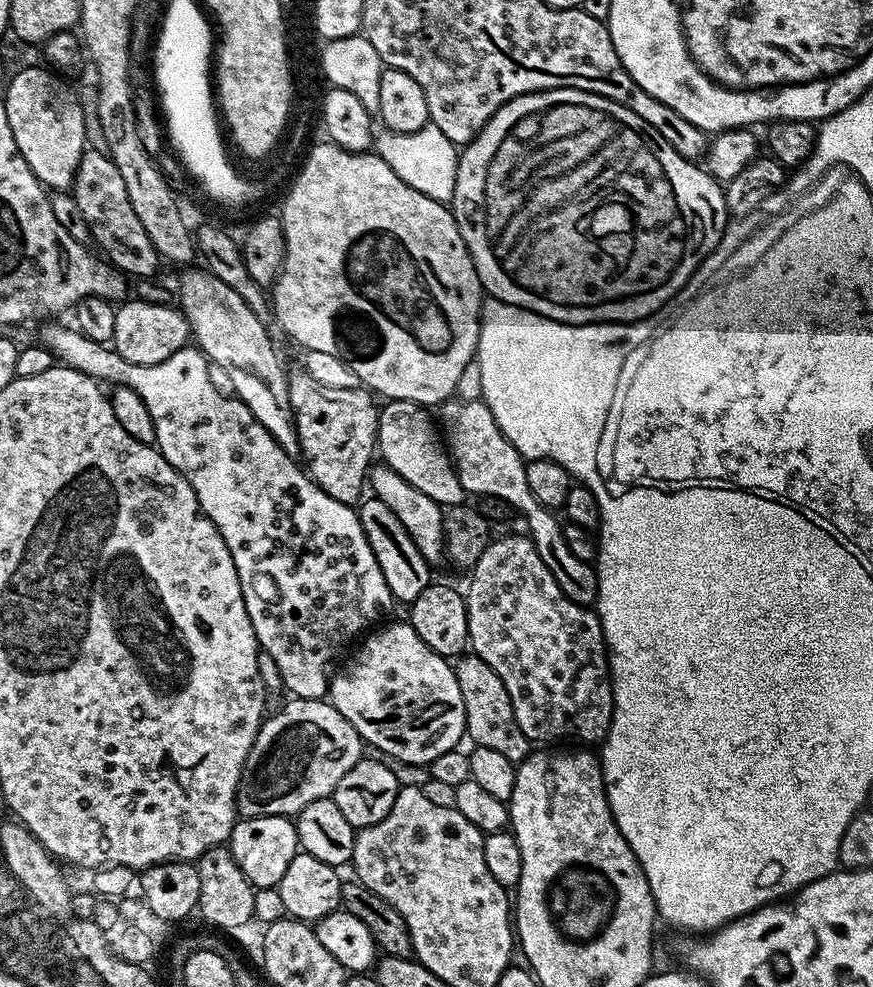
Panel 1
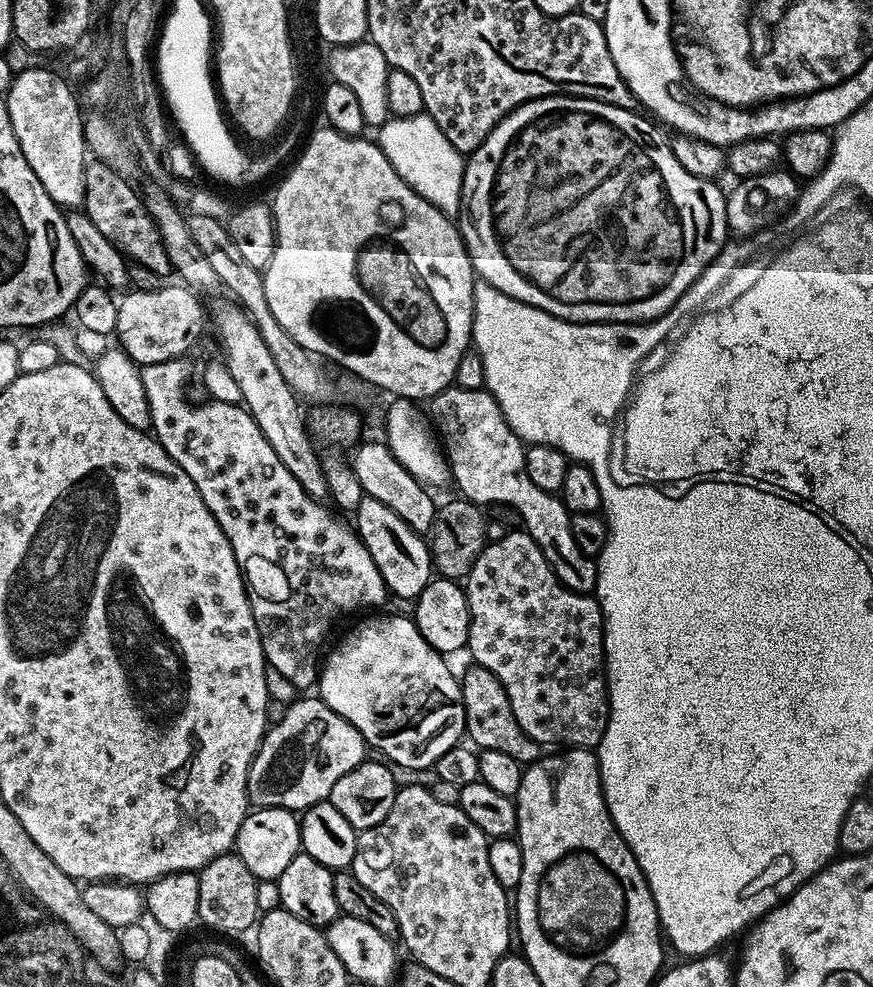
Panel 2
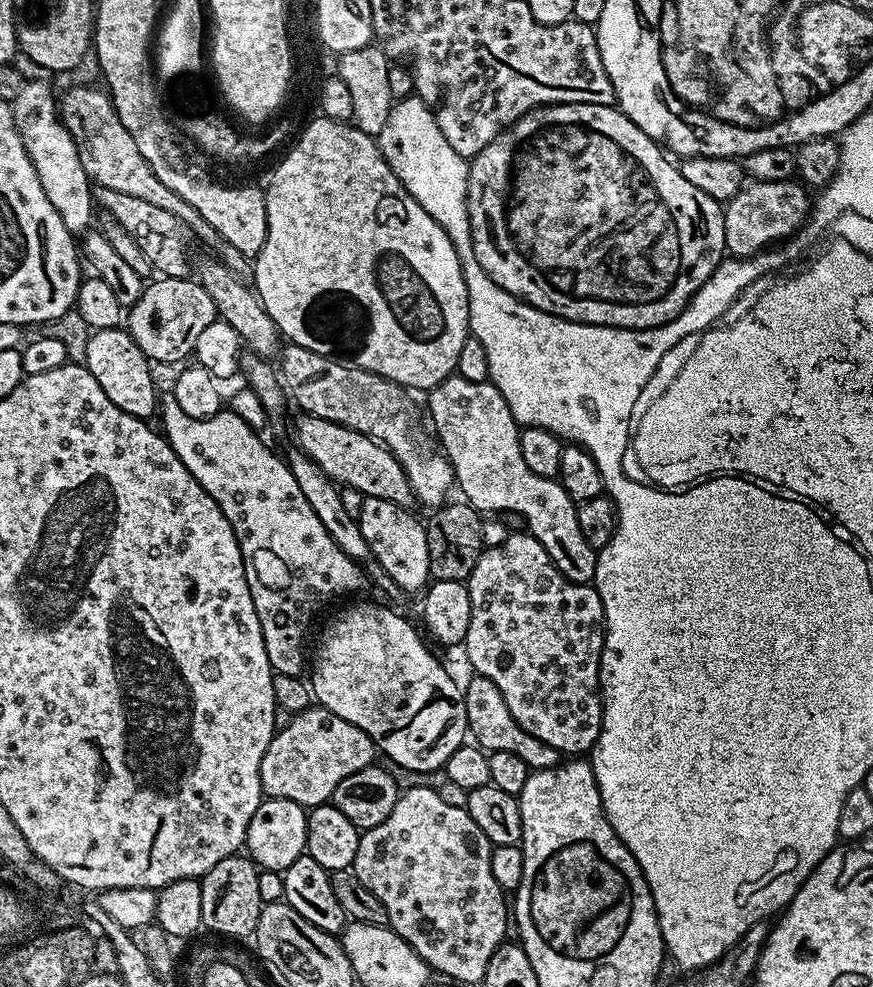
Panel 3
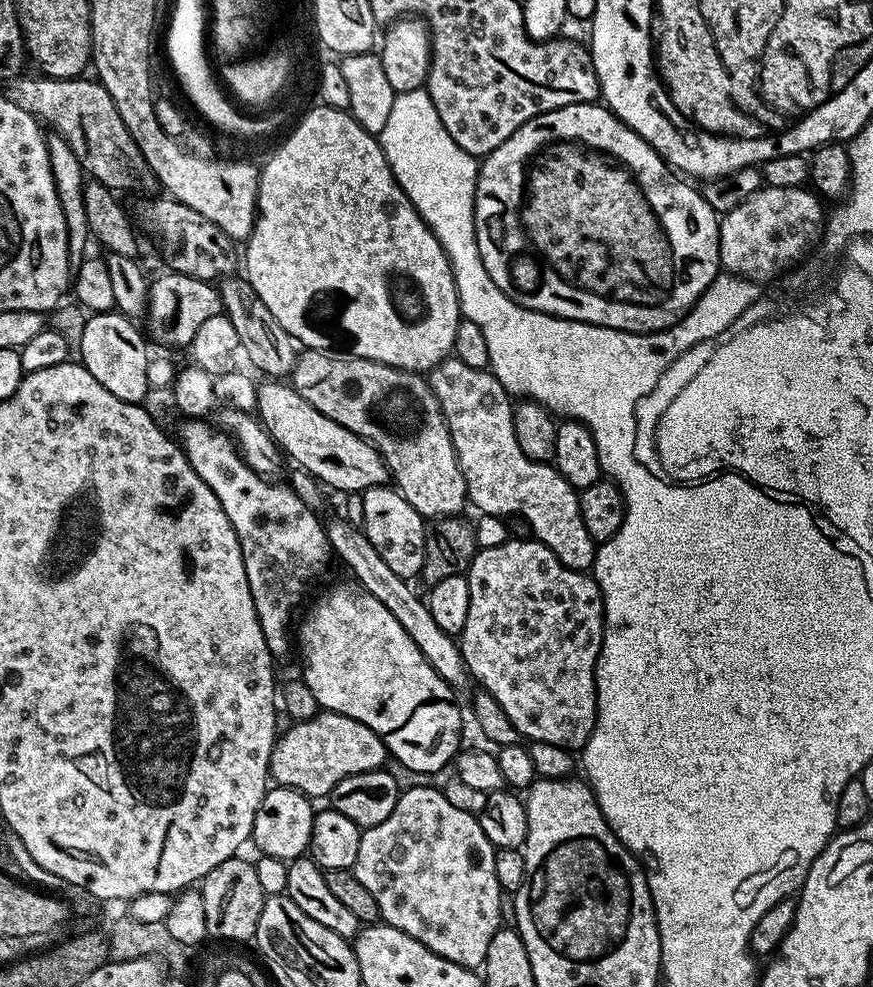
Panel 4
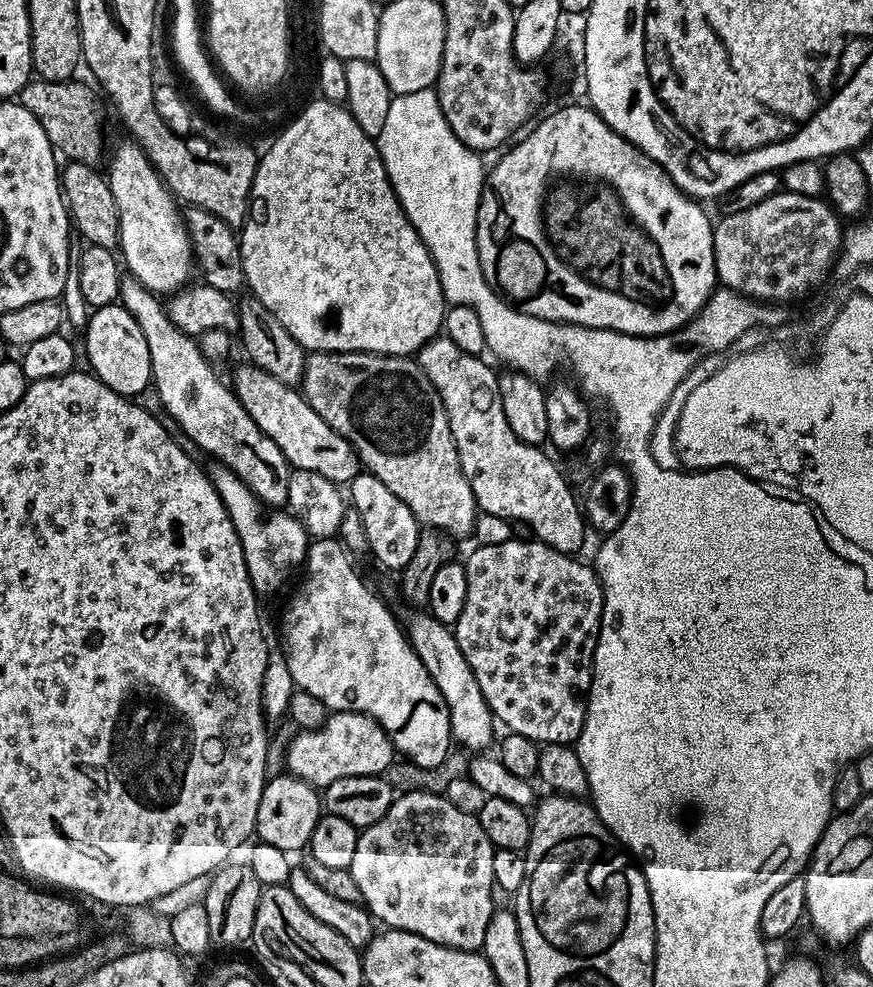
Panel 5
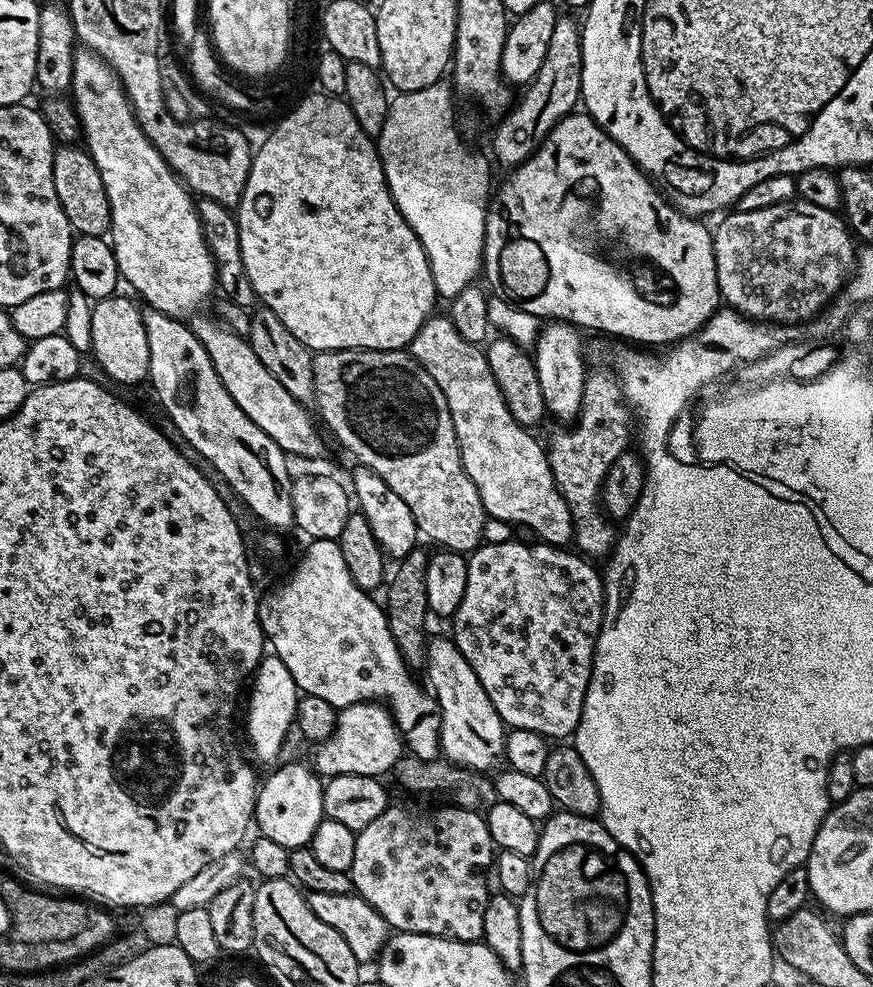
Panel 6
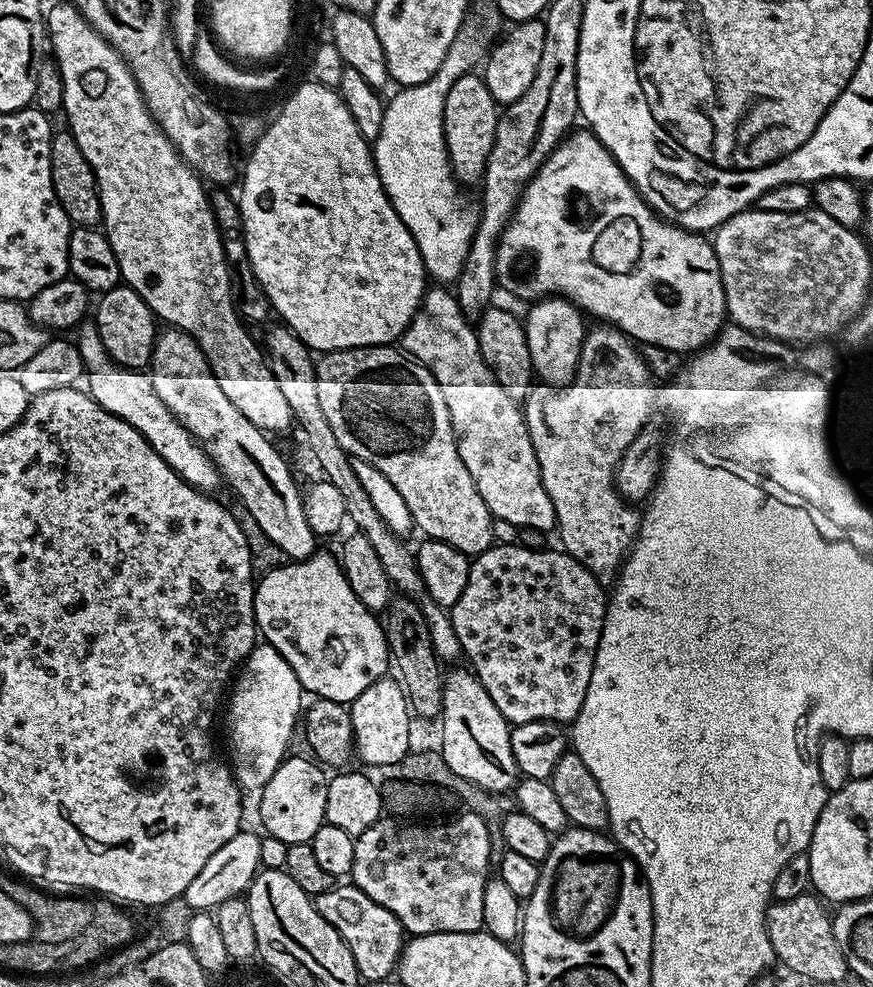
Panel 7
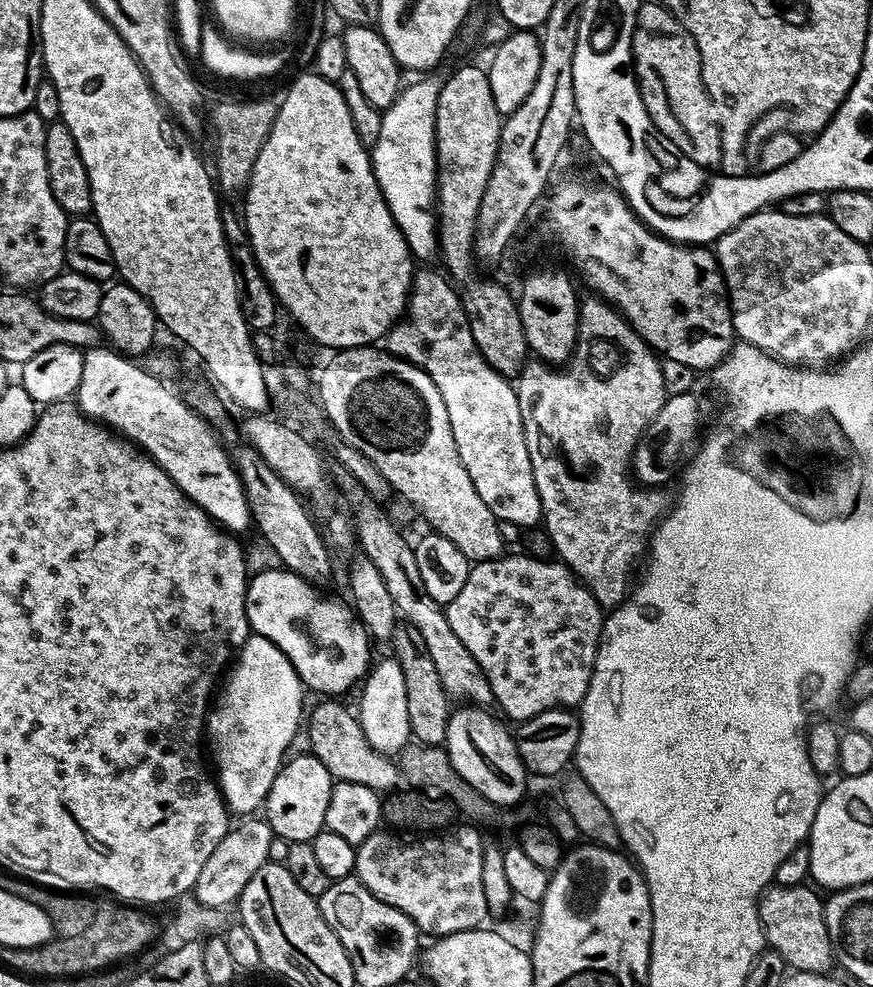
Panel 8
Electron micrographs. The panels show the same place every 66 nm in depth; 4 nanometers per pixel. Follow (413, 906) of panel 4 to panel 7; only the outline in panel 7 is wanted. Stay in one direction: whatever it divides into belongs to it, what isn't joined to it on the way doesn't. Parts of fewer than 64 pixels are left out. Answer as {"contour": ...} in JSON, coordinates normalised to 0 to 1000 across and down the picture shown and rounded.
{"contour":[[[532,821],[507,833],[459,833],[454,829],[436,829],[431,832],[428,837],[420,839],[415,846],[407,848],[407,853],[402,895],[414,900],[424,910],[428,910],[428,914],[433,914],[433,918],[442,918],[442,922],[447,922],[447,926],[451,926],[451,930],[456,930],[456,934],[462,938],[464,945],[472,948],[487,948],[498,944],[549,944],[553,941],[552,910],[561,891],[559,880],[561,847],[558,844],[557,835],[548,825]]]}

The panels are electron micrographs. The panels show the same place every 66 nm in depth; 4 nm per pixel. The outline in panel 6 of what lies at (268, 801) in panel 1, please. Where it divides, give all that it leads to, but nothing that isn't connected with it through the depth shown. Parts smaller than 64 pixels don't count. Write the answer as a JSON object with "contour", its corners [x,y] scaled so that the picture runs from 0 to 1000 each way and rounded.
{"contour":[[[418,711],[416,713],[403,713],[400,717],[388,718],[385,726],[385,740],[380,747],[369,754],[361,755],[362,774],[360,778],[368,787],[379,788],[392,784],[410,784],[411,786],[439,787],[439,782],[448,783],[452,773],[460,765],[460,747],[454,736],[449,722],[439,712]]]}

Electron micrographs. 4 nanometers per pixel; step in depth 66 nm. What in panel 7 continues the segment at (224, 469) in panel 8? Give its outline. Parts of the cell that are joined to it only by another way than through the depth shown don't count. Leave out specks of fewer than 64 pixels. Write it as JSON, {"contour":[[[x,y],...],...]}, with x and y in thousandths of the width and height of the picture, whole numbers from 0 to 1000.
{"contour":[[[97,327],[86,339],[87,338],[88,340],[85,340],[85,348],[88,355],[92,356],[92,362],[96,368],[99,385],[101,381],[101,390],[99,390],[101,400],[107,401],[121,416],[131,419],[135,424],[140,424],[144,428],[149,428],[149,432],[153,432],[153,436],[163,439],[167,444],[167,448],[172,448],[172,452],[176,452],[176,456],[181,456],[181,460],[186,460],[188,467],[192,469],[213,489],[222,491],[223,494],[229,495],[231,498],[239,501],[246,499],[249,497],[246,494],[250,492],[253,493],[254,490],[251,475],[247,474],[246,468],[238,463],[237,458],[235,458],[233,452],[229,451],[229,447],[222,445],[222,443],[214,438],[208,432],[208,428],[204,428],[202,420],[192,414],[190,407],[186,407],[186,403],[181,403],[173,384],[171,384],[164,376],[139,373],[137,370],[132,369],[132,367],[125,363],[123,355],[117,351],[115,340],[110,336],[109,327]]]}

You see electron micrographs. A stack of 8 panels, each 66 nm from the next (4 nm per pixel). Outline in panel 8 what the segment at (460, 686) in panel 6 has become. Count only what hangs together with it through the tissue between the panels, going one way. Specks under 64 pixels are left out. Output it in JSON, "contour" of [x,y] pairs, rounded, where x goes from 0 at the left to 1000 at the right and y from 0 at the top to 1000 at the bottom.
{"contour":[[[536,715],[519,720],[513,728],[513,743],[509,754],[520,780],[553,809],[580,820],[601,810],[607,783],[591,759],[585,741],[577,739],[576,728],[567,729],[554,715]]]}

